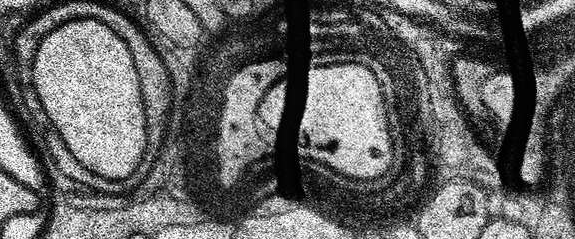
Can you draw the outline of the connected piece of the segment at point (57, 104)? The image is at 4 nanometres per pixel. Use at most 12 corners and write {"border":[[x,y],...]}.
{"border":[[49,31],[31,86],[64,150],[105,179],[146,151],[127,46]]}

